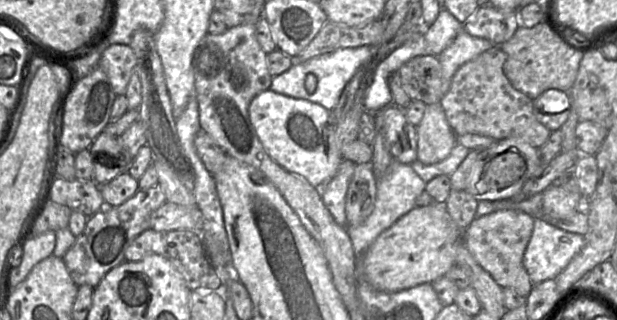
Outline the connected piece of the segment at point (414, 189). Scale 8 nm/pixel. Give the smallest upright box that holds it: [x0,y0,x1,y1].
[346,159,426,251]

